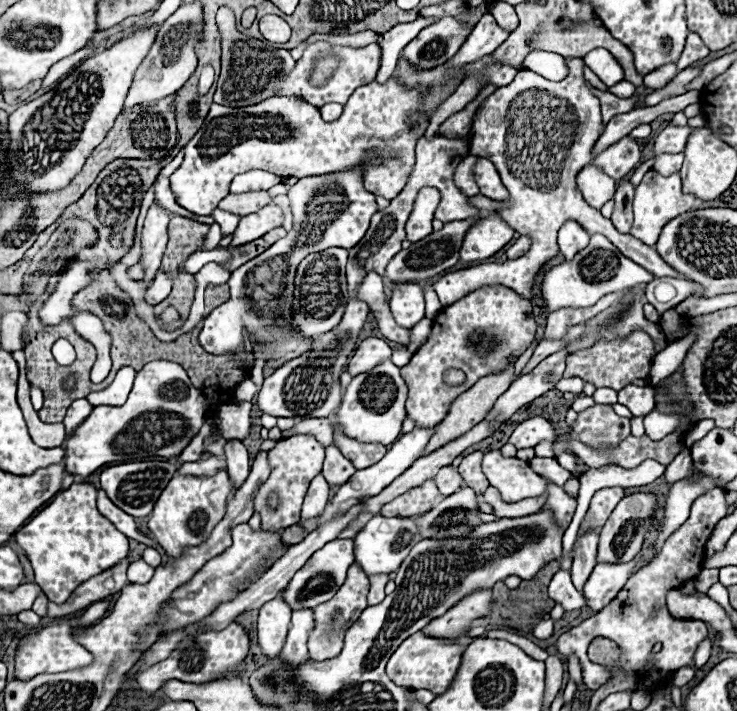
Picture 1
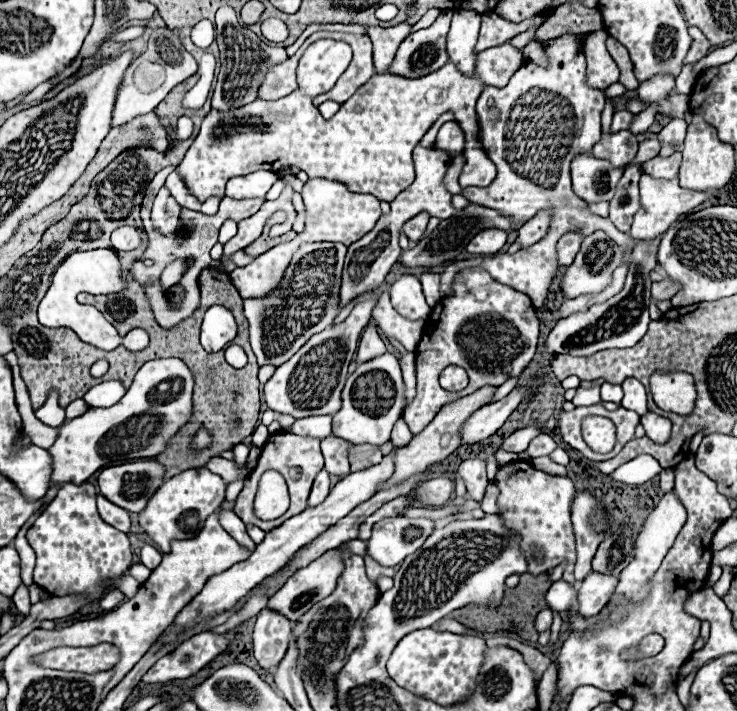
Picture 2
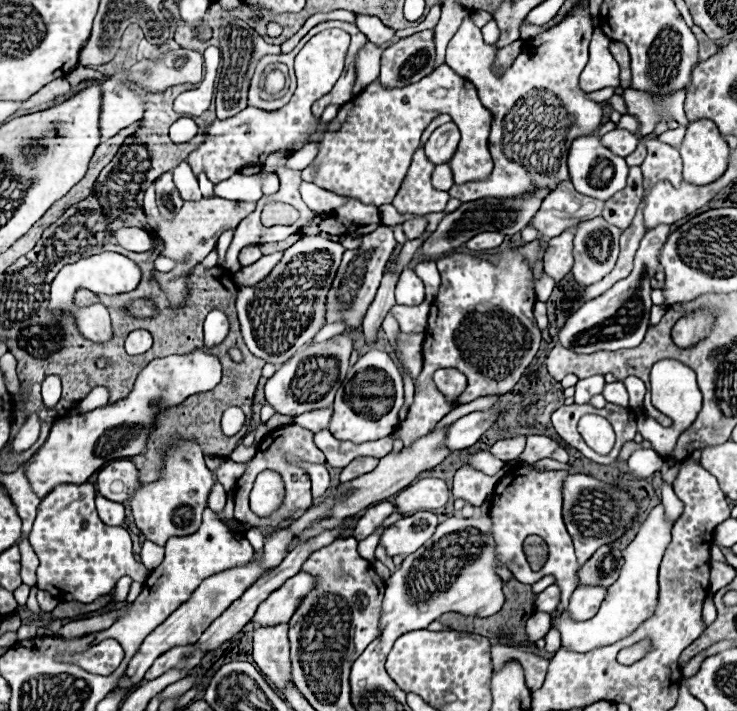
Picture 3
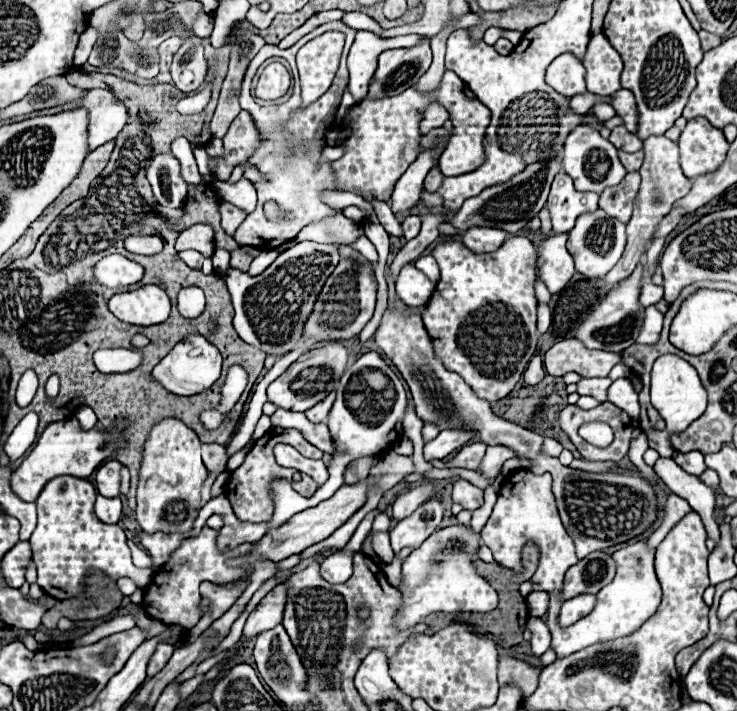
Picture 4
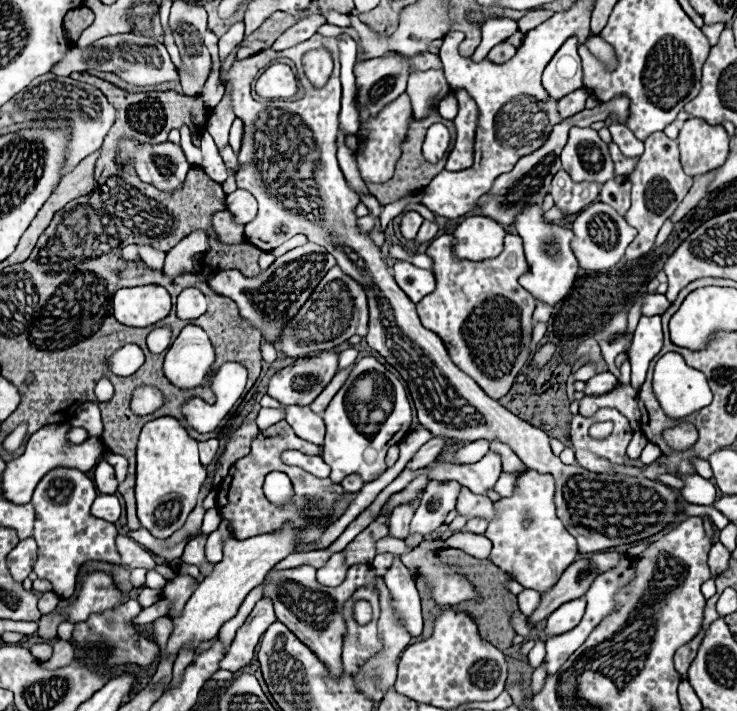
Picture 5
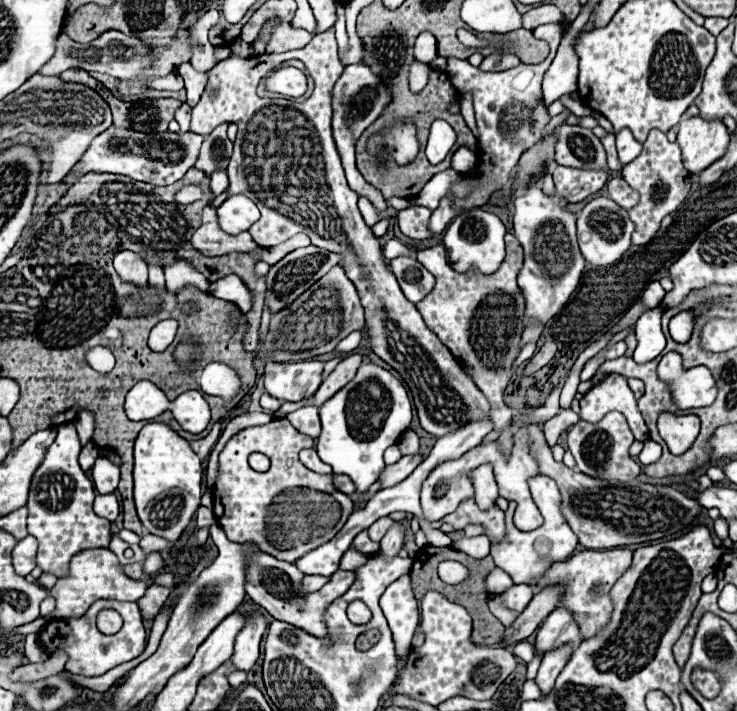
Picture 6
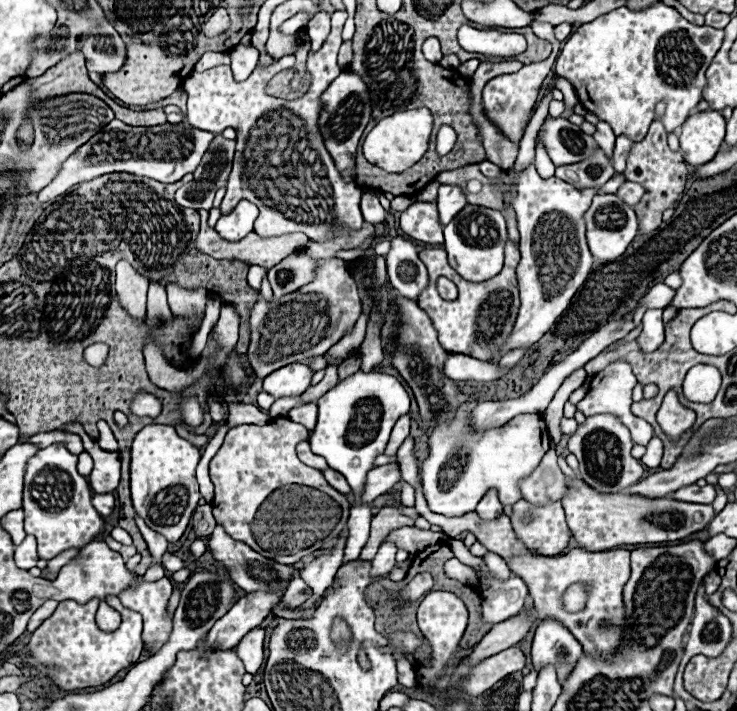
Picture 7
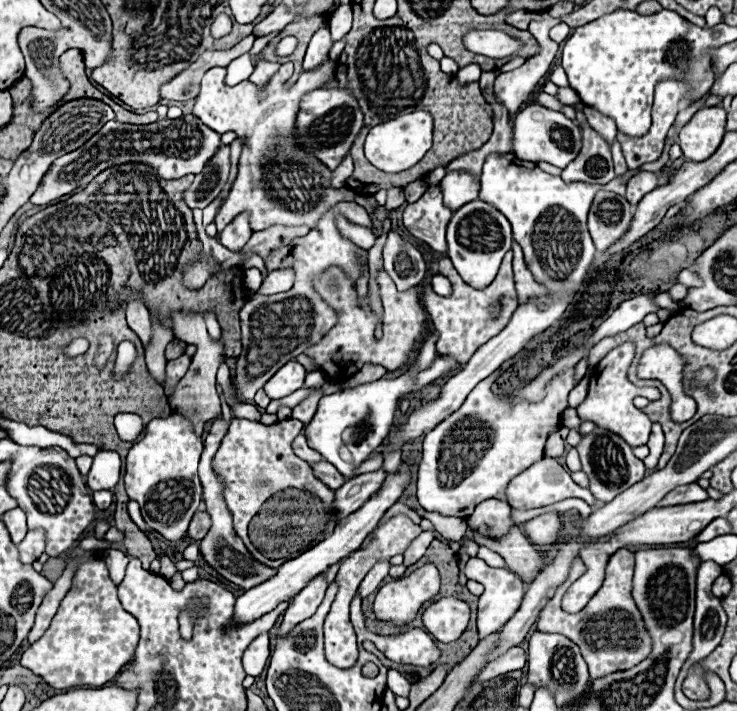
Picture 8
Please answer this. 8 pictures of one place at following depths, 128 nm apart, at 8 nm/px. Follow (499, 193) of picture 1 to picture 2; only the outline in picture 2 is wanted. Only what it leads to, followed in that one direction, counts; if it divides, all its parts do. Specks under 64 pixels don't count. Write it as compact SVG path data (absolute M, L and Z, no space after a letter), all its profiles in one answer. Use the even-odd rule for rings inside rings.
M502 44L500 48L488 48L488 50L484 50L484 52L480 52L478 54L478 58L476 58L476 68L474 68L474 76L464 76L452 62L448 62L448 64L444 64L440 70L436 70L436 72L432 72L432 74L426 74L426 76L420 76L420 78L404 78L404 76L398 76L398 74L374 74L364 86L360 86L356 92L354 92L354 96L352 98L348 98L344 104L342 104L342 108L330 118L330 120L324 120L322 116L320 116L320 112L318 112L318 108L316 106L312 106L312 96L316 96L316 86L314 84L302 84L294 94L290 94L290 96L284 96L284 98L280 98L280 100L254 100L252 104L246 104L246 106L242 106L242 108L236 108L236 110L210 110L208 112L208 116L204 118L204 122L202 122L202 128L200 128L200 134L196 136L196 140L194 140L194 144L188 148L188 152L186 152L186 156L184 156L184 160L178 164L178 174L182 176L182 180L184 180L184 184L186 184L186 188L188 188L188 192L194 196L194 198L198 198L200 202L206 202L208 198L212 198L212 196L216 196L216 198L224 198L224 184L232 178L232 176L242 176L244 172L256 172L256 170L270 170L273 172L274 168L272 168L272 164L274 162L278 162L278 170L282 170L282 168L292 168L292 166L296 166L296 168L300 168L300 170L304 170L310 178L328 178L328 180L340 180L340 182L344 182L344 184L348 184L348 188L352 190L352 192L360 192L360 194L374 194L378 200L384 200L384 202L392 202L404 188L408 188L408 184L412 184L412 180L414 180L414 164L412 164L412 150L418 146L418 142L422 140L422 136L426 134L426 130L430 128L430 124L434 124L436 122L436 118L440 116L440 114L444 114L444 112L448 112L448 110L452 110L454 112L454 116L456 116L456 122L462 126L462 130L466 132L466 150L464 150L464 156L466 156L466 164L464 164L464 168L462 168L462 174L460 174L460 186L462 188L468 188L468 186L480 186L480 188L486 188L486 186L490 186L492 184L492 180L496 178L496 166L492 164L492 160L488 160L488 156L486 156L486 152L480 148L480 126L476 124L476 110L474 110L474 106L476 106L476 100L478 100L478 96L482 94L482 90L484 90L484 86L506 86L508 84L508 80L514 76L514 72L520 68L524 64L524 58L522 58L522 52L520 50L516 50L516 48L512 48L510 44Z

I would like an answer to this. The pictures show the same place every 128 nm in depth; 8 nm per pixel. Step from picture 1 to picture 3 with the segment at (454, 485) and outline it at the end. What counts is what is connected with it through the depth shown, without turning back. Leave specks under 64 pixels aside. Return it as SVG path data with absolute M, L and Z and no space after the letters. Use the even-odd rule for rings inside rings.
M422 478L396 496L396 510L412 514L418 510L436 510L448 502L448 486L440 478Z

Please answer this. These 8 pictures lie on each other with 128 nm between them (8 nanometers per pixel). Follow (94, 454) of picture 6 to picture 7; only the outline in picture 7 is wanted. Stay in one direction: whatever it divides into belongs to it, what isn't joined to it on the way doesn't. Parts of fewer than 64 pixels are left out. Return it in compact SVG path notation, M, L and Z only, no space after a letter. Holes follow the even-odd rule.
M82 452L78 456L78 465L77 465L77 470L82 476L86 477L88 476L93 468L93 459L91 456L86 452Z

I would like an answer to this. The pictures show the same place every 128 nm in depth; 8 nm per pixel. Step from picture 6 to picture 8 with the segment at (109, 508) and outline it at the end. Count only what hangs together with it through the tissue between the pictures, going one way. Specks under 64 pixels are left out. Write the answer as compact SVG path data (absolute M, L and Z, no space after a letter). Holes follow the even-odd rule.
M98 490L92 494L92 498L100 510L106 510L112 504L112 492L110 490Z

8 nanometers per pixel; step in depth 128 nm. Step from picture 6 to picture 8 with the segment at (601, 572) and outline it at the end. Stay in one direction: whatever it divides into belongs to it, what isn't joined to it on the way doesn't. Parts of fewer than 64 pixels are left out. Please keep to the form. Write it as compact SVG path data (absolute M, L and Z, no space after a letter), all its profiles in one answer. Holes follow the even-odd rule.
M512 526L508 534L496 540L482 536L474 530L474 542L498 552L506 560L508 570L516 572L522 580L534 580L536 574L542 570L544 558L538 550L534 550L534 546L528 542L528 538L520 532L518 526ZM620 548L620 552L612 554L606 566L606 578L602 588L592 596L588 606L578 612L578 614L566 614L560 608L562 594L568 590L568 586L584 574L584 562L582 558L574 558L570 566L570 574L564 584L556 588L556 594L548 600L548 604L542 608L540 618L538 618L538 630L540 632L560 632L568 636L574 644L580 646L582 656L590 668L590 676L606 676L608 672L620 672L628 670L640 660L644 660L650 654L652 642L648 640L648 634L644 632L644 622L642 616L630 596L632 592L632 572L634 572L634 554L626 548Z

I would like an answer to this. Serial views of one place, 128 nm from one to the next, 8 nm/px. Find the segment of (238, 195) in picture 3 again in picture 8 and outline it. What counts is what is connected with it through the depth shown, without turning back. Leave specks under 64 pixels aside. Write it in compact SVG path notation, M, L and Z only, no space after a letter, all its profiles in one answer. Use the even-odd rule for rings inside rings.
M248 212L238 214L238 216L236 216L236 218L218 234L220 242L222 242L226 248L238 252L238 250L248 242L248 236L252 234L250 218L248 218L248 216L250 216Z

